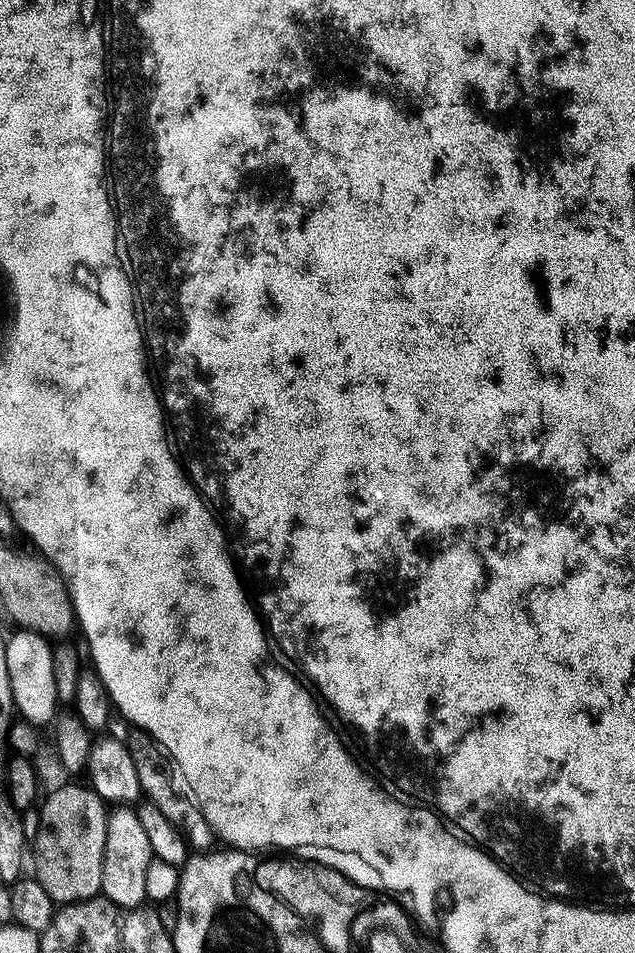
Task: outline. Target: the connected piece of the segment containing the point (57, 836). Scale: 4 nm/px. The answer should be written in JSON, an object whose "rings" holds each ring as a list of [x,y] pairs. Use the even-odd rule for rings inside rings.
{"rings":[[[64,782],[53,787],[56,789],[48,797],[45,795],[38,804],[39,828],[34,837],[34,878],[40,883],[42,890],[50,894],[52,903],[56,906],[89,899],[98,888],[98,872],[94,867],[94,860],[92,864],[92,852],[88,849],[88,807],[97,803],[98,797],[83,783],[72,783]]]}

